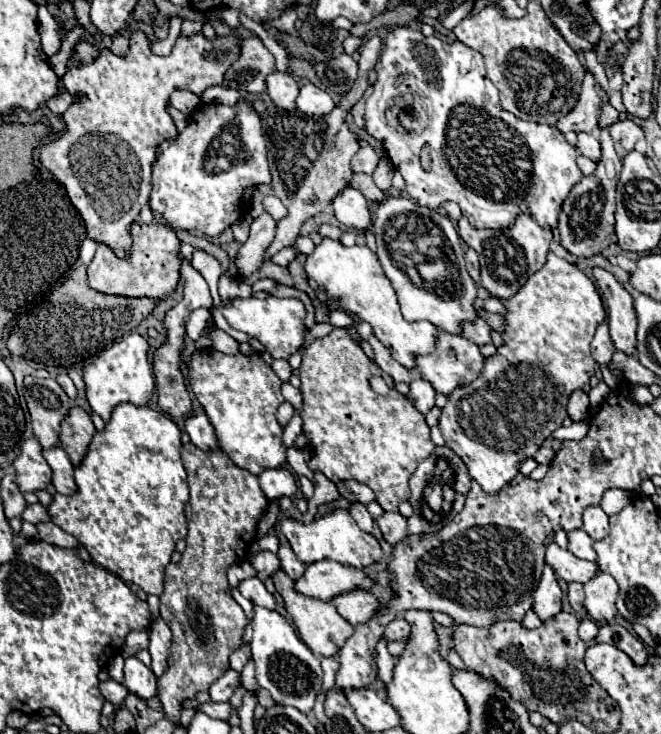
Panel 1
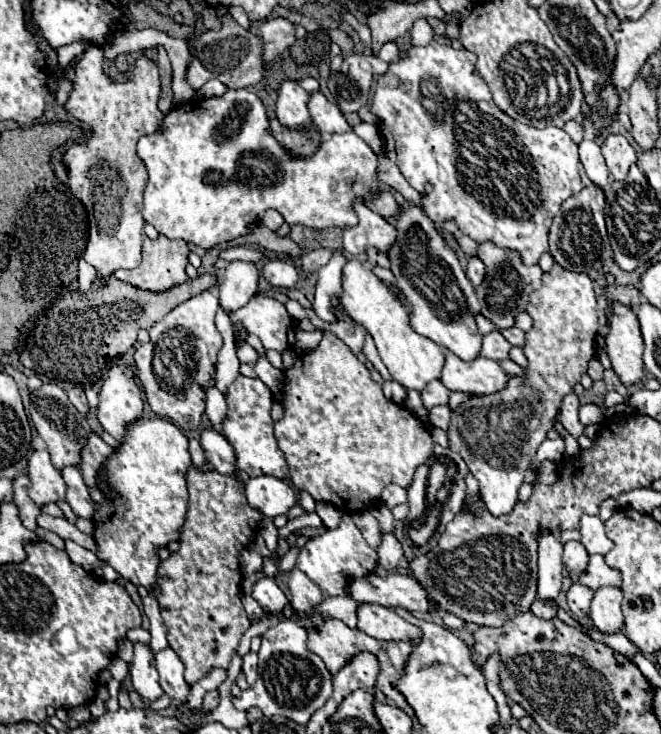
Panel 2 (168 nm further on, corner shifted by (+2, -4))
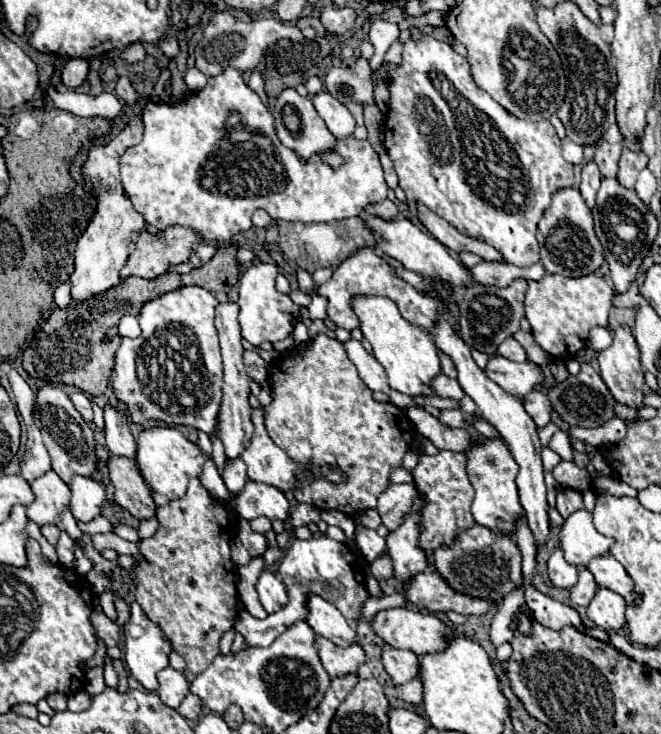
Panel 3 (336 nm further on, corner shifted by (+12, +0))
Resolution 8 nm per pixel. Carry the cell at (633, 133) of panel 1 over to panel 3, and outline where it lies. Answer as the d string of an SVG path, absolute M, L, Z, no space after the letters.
M608 141L598 143L596 153L594 153L594 161L600 167L600 173L604 177L616 177L620 151L622 151L622 145L620 143L608 143Z

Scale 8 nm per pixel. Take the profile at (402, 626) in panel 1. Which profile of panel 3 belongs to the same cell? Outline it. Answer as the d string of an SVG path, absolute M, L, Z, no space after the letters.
M386 645L382 649L382 663L394 685L408 683L418 675L418 655L414 651L400 651Z

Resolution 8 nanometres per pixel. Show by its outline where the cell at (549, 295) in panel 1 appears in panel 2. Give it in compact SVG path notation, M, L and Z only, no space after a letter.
M554 263L552 271L542 275L542 287L530 293L530 303L526 311L534 319L534 327L526 333L526 345L524 345L524 353L530 363L526 375L512 377L510 387L506 387L506 391L474 397L470 399L470 403L462 403L458 409L454 409L448 429L450 449L462 455L470 473L478 479L480 497L486 509L494 517L506 515L514 509L518 501L518 489L522 487L528 475L528 465L532 463L540 443L546 439L554 415L560 409L562 397L572 391L572 387L580 381L582 373L586 373L588 361L596 355L596 347L594 347L594 339L598 333L596 295L594 295L594 281L588 275L566 271L558 267L558 263Z

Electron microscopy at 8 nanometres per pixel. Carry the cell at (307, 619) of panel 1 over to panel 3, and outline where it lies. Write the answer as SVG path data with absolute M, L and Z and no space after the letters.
M316 637L314 647L330 677L344 677L348 673L356 673L358 665L366 661L364 649L358 643L352 643L352 647L338 647L324 637Z

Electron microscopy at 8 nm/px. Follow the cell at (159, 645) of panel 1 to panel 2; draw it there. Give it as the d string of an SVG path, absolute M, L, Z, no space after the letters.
M170 647L154 655L158 663L158 673L160 673L160 687L164 689L164 693L174 701L188 701L190 685L184 681L184 675L182 675L184 665L178 659L178 655Z

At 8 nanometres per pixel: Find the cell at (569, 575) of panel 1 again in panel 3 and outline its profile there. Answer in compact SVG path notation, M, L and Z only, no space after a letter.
M600 555L600 557L592 559L592 563L588 563L586 569L594 575L594 579L600 587L620 593L628 603L638 601L638 597L634 595L632 579L628 577L626 569L612 555Z

